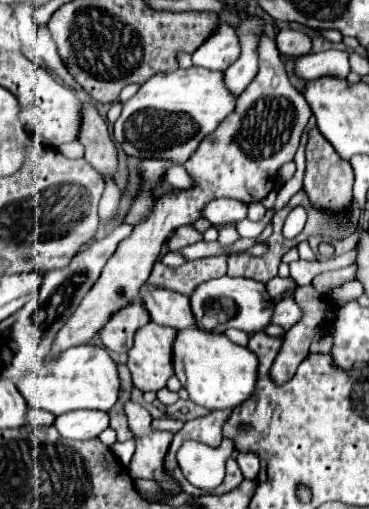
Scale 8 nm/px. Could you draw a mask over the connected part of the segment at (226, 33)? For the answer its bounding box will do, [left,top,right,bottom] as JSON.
[192,23,240,71]

